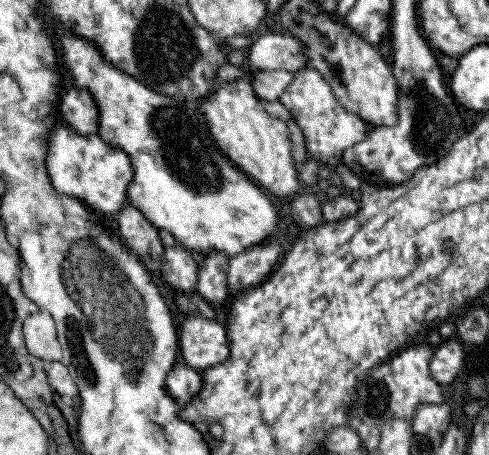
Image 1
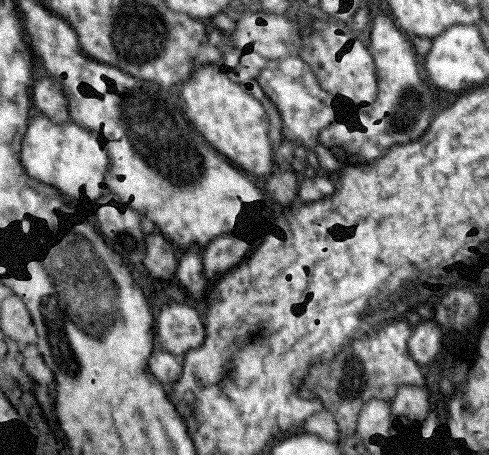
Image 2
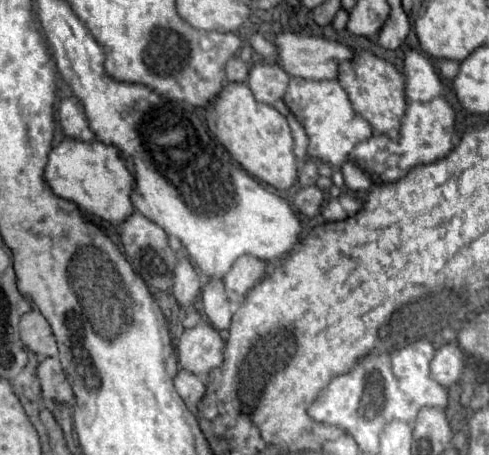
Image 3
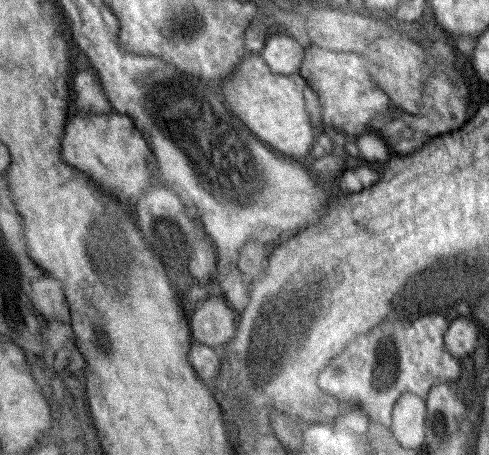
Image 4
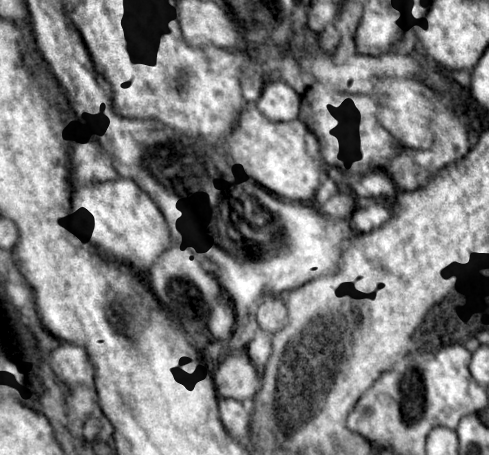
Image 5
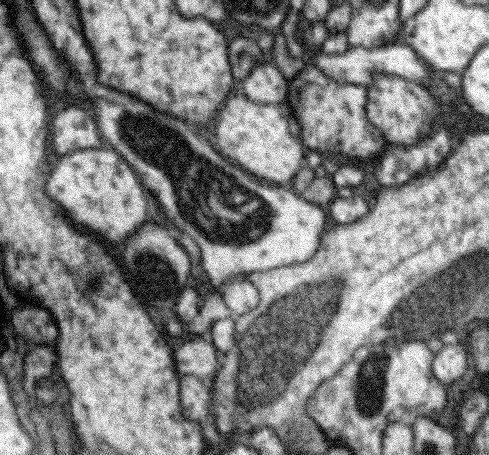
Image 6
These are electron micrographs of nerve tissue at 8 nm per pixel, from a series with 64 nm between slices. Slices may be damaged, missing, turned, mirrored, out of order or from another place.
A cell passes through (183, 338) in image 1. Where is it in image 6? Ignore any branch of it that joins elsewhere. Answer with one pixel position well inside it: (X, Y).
(197, 357)

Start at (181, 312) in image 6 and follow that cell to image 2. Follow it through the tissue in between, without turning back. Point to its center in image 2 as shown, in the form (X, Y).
(161, 261)

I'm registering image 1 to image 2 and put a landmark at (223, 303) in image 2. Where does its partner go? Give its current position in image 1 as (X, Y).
(246, 321)

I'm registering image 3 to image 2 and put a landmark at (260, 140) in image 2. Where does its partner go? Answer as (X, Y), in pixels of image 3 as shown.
(285, 158)

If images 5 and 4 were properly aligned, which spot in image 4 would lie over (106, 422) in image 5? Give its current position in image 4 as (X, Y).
(77, 356)

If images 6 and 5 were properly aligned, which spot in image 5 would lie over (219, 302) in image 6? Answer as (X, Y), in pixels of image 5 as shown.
(252, 323)

